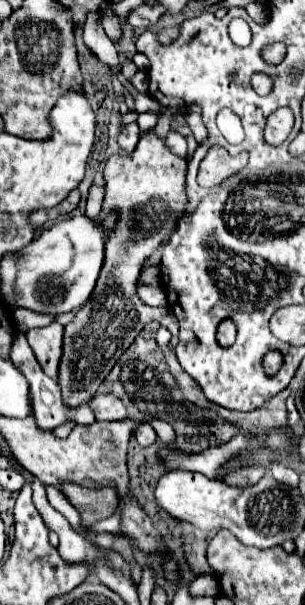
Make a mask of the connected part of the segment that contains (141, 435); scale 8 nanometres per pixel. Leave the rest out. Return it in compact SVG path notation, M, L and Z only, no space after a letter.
M140 423L136 427L136 441L142 445L142 447L148 447L148 445L154 445L158 441L158 435L156 431L152 429L150 423Z

